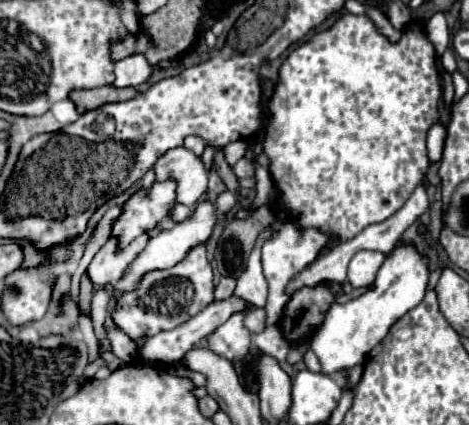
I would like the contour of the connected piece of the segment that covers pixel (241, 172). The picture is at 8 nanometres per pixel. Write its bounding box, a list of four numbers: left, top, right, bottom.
[233,158,255,178]

